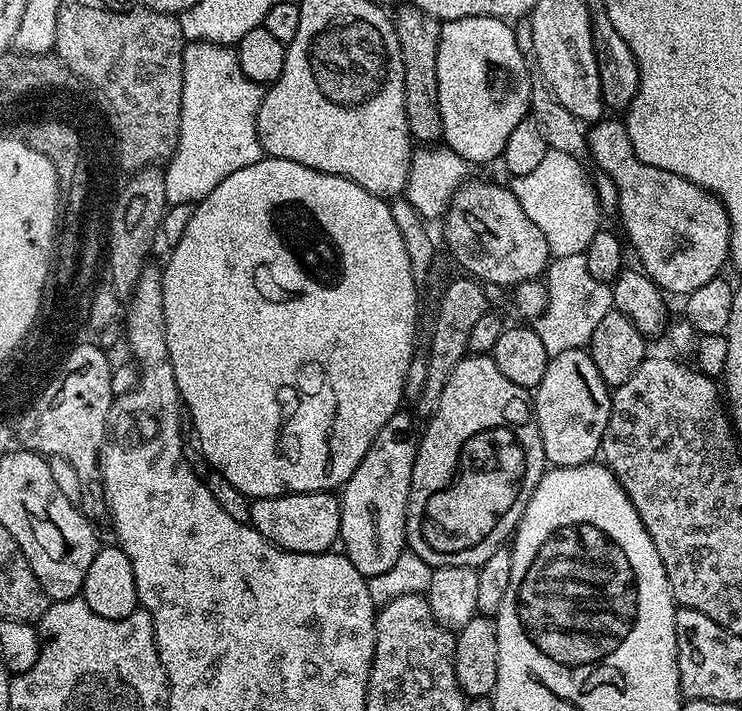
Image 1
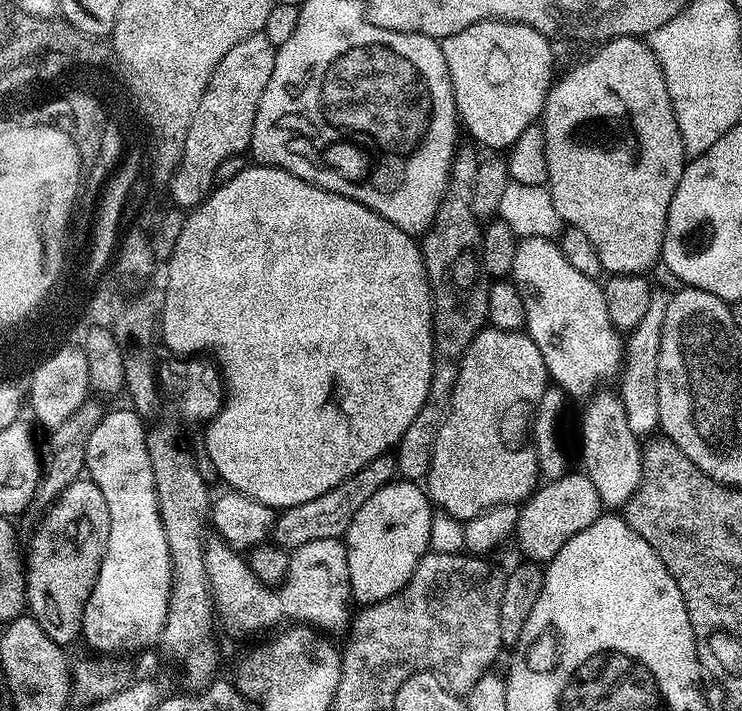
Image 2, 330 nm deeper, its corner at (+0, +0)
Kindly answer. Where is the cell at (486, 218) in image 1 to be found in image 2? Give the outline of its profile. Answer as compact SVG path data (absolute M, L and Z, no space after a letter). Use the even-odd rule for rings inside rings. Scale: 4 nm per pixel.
M541 236L523 237L516 246L511 275L522 298L522 306L526 306L528 336L534 342L534 346L542 350L549 377L563 388L569 397L587 397L588 390L597 387L596 380L617 375L622 364L622 336L613 328L610 314L606 314L604 289L593 277L574 270L574 266L570 266L570 262L564 260L560 245L555 239L547 240Z

